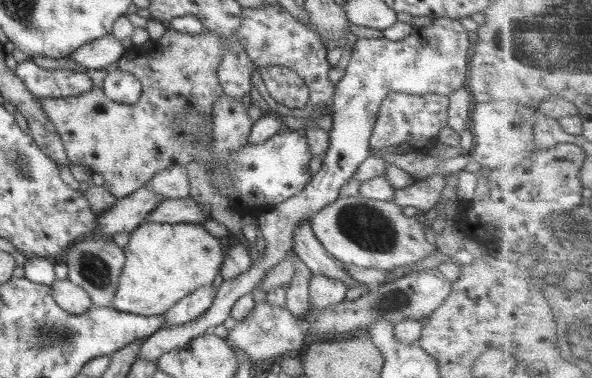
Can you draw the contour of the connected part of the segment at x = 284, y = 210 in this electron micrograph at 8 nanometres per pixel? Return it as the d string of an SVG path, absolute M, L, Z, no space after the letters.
M435 18L433 24L427 28L415 28L412 34L399 40L387 40L387 38L375 38L367 40L366 38L357 38L351 54L351 60L345 68L343 78L335 83L335 96L333 96L332 105L332 127L328 130L329 148L327 148L325 158L321 170L312 176L312 179L304 186L304 189L295 196L280 202L273 210L263 212L257 219L258 232L261 238L266 240L265 253L260 255L257 263L253 263L247 272L222 282L221 287L216 292L212 305L203 312L202 316L186 322L185 324L176 324L169 328L157 330L150 337L145 338L141 343L137 359L157 360L163 353L171 352L171 349L183 348L187 343L196 336L204 334L213 334L214 328L225 322L230 316L231 307L236 300L250 294L256 289L259 281L271 270L276 264L279 264L287 257L289 251L292 250L294 228L301 222L307 219L311 220L312 216L325 208L328 204L335 202L339 198L339 190L343 184L349 182L357 168L370 156L370 136L373 132L374 124L377 120L377 115L380 111L382 100L393 92L404 94L415 94L424 96L425 94L437 94L440 96L449 97L455 90L464 88L468 82L468 64L469 56L471 55L471 36L463 26L459 19L451 20L451 18Z

